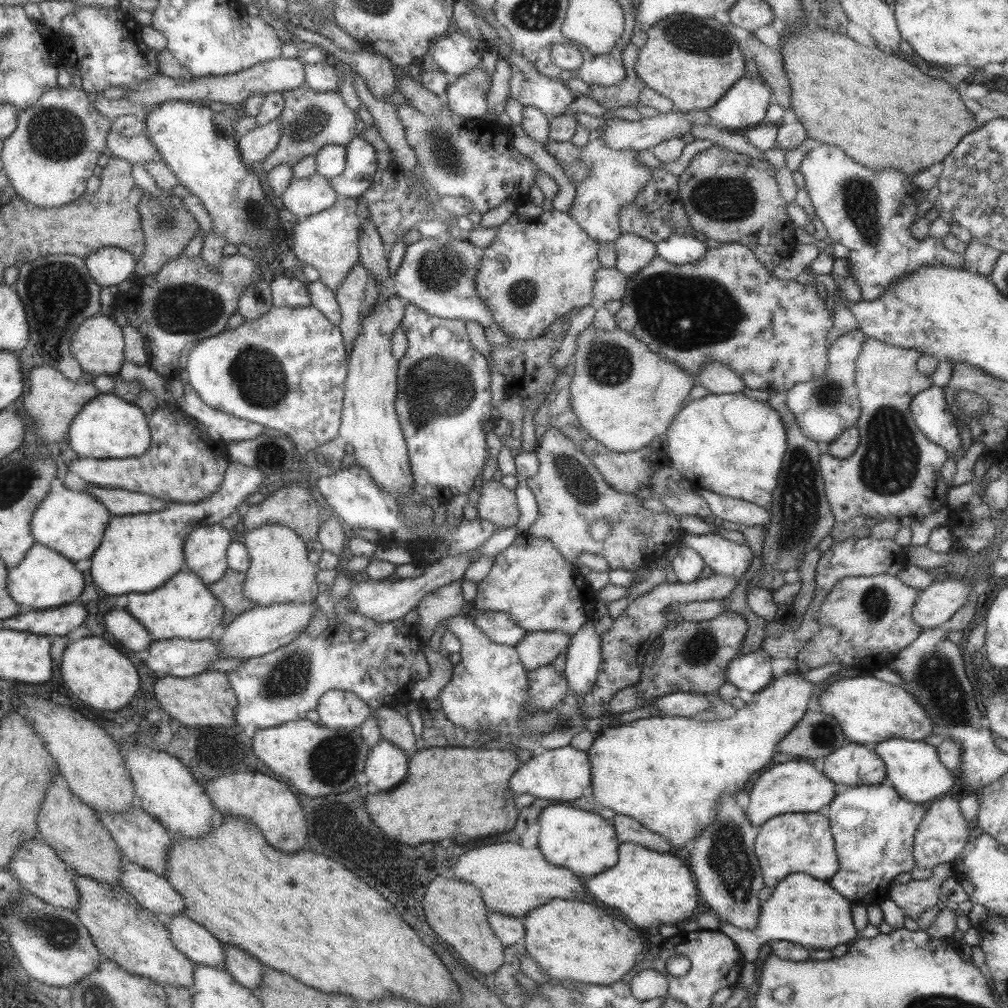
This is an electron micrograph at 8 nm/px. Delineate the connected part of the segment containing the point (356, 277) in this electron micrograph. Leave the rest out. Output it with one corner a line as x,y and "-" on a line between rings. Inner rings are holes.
357,260
341,284
335,288
334,296
340,312
338,327
345,344
346,356
349,356
353,340
361,332
361,320
380,300
377,280
369,274
369,270
360,260

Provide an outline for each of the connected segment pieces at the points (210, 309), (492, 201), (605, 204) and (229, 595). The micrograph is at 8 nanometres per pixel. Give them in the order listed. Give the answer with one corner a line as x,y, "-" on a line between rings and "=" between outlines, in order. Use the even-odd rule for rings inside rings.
240,252
230,258
222,258
219,267
215,270
206,270
205,263
199,260
199,257
177,255
175,259
167,261
156,273
144,277
136,275
133,278
132,291
118,292
112,308
125,314
126,324
133,325
143,336
149,368
170,379
179,372
179,352
185,344
215,336
229,325
229,318
237,308
239,295
243,294
243,290
251,283
251,276
253,277
256,270
257,264
=
443,100
441,111
436,116
426,116
412,108
410,103
397,105
397,119
404,129
406,144
414,151
417,174
441,196
461,196
471,202
472,217
477,218
487,210
499,206
507,198
513,200
514,206
523,206
529,202
529,189
536,184
535,178
539,168
529,157
520,154
511,144
511,134
507,128
495,122
485,122
481,118
465,120
454,114
=
599,128
590,131
589,139
583,148
576,148
570,142
558,143
549,140
543,146
546,154
567,166
579,159
590,168
588,177
576,187
575,196
567,208
567,213
597,244
615,241
621,233
617,223
621,206
629,204
635,198
635,194
641,192
654,178
654,170
637,161
637,151
608,148
602,140
=
227,569
220,580
208,586
212,596
219,600
224,609
224,618
219,628
225,628
243,612
251,611
256,604
248,600
243,593
245,573

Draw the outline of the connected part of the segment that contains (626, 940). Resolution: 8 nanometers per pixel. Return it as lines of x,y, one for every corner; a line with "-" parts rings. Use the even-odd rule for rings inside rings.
549,900
523,918
523,940
528,957
533,956
533,961
551,978
577,980
583,984
613,984
621,980
625,972
633,971
640,958
637,954
643,950
643,942
635,930
603,908
587,902

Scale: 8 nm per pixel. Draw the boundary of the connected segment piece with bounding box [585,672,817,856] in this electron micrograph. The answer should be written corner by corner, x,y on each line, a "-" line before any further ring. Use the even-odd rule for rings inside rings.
799,672
793,674
782,674
780,677
773,678
763,690
752,694
752,701
749,704
737,709
734,716
727,719
714,720
713,722
696,722
692,718
685,718
681,716
651,716
650,718
643,718
635,720
634,722
627,722
619,724
617,727
610,727
609,729
595,732
596,737
593,739
591,746
585,750
587,753
587,761
589,761
589,771
591,771
591,790
593,801
597,801
603,808
610,808
615,814
629,816
640,822
645,828
667,838
669,844
673,848
675,854
685,853
686,847
691,843
691,840
713,822
713,816
717,812
717,802
723,794
727,792
735,792
740,794
745,782
749,780
749,776
765,766
770,766
769,761
771,756
778,752
777,742
781,740
787,733
795,727
795,724
803,717
803,713
807,710
807,702
813,696
813,687
817,684
811,684
807,680
803,680
803,676

